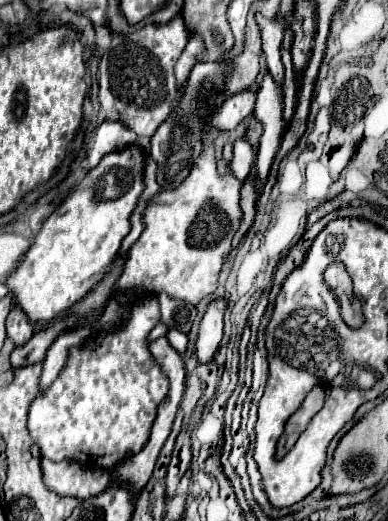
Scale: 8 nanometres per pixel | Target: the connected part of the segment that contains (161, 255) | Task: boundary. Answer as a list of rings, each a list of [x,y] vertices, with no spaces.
[[[206,147],[206,159],[198,161],[190,171],[186,183],[174,191],[160,191],[154,195],[144,209],[142,221],[144,231],[138,241],[132,245],[128,253],[128,261],[124,265],[124,273],[118,279],[118,289],[130,291],[136,287],[144,287],[150,295],[160,295],[166,291],[172,299],[182,299],[186,303],[198,305],[198,301],[206,295],[212,295],[218,287],[218,275],[224,265],[226,255],[230,253],[232,237],[240,225],[242,209],[240,209],[240,187],[242,183],[234,175],[222,177],[216,169],[214,149]]]

